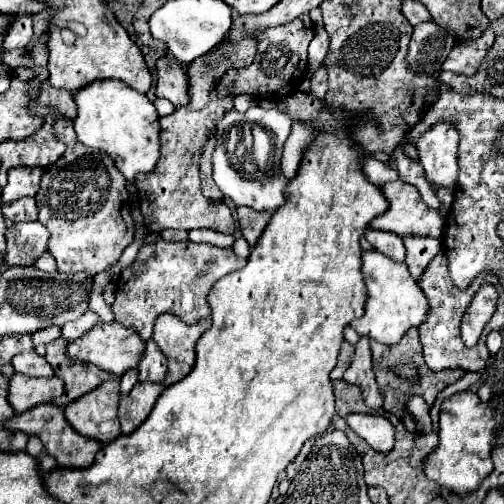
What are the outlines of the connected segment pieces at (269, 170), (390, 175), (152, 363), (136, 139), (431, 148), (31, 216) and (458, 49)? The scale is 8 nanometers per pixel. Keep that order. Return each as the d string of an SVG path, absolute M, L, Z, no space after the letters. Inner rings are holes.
M252 106L246 112L236 112L230 110L226 112L218 122L216 122L216 148L212 154L212 168L214 168L214 182L216 186L222 190L224 196L228 196L236 206L248 206L254 210L268 210L274 212L278 206L284 204L284 186L288 184L288 180L284 180L284 176L280 176L280 152L282 146L290 134L290 120L288 116L284 116L278 108L260 108L260 106ZM260 124L260 126L268 126L268 130L272 132L274 138L274 156L268 160L268 166L264 170L254 170L248 172L244 162L246 162L246 148L244 148L244 140L250 136L252 126Z
M364 156L364 172L366 172L368 180L372 180L378 186L392 182L392 180L398 180L398 172L394 168L390 168L384 162L378 162L372 156Z
M154 340L146 342L146 352L138 366L140 380L148 382L164 382L166 376L166 356L160 352L160 348L154 344Z
M96 80L74 94L78 116L74 130L78 140L90 148L104 150L126 180L134 180L140 172L152 172L160 158L158 112L146 94L140 94L118 80Z
M438 122L430 130L426 130L418 140L416 148L420 154L420 164L426 170L426 178L430 184L440 186L456 186L456 148L458 148L458 132L448 122Z
M20 198L10 204L2 204L2 212L12 222L30 222L38 220L38 208L34 198Z
M488 28L475 41L457 43L442 65L442 71L471 76L478 70L481 61L494 43L494 32Z

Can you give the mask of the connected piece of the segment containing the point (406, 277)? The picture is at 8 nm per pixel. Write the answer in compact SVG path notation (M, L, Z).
M378 250L364 252L362 262L364 262L362 274L368 286L366 314L360 320L354 320L350 326L360 336L368 336L372 340L378 340L380 344L388 344L388 346L398 344L408 328L418 328L426 320L428 300L420 290L418 282L412 280L404 262L394 262L388 256L380 254Z

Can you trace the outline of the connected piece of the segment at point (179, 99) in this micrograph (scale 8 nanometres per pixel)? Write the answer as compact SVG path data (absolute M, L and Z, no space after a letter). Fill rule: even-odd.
M160 58L156 62L156 70L158 70L156 96L170 100L174 106L186 106L190 86L186 70L170 58Z

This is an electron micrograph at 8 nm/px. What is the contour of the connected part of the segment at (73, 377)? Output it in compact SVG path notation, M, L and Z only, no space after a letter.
M58 338L46 346L46 350L48 350L46 360L52 364L56 376L62 378L64 386L66 386L64 394L54 400L60 408L64 408L66 404L74 402L80 396L92 392L102 382L112 378L108 372L96 368L94 364L66 358L66 346L68 346L68 340L64 340L64 338Z

